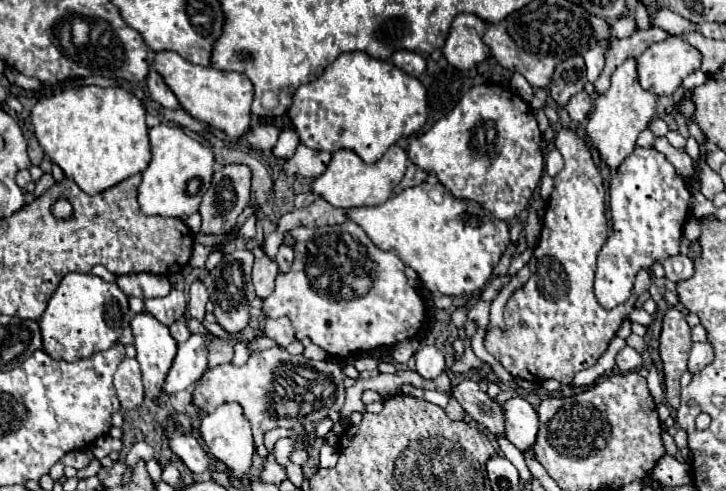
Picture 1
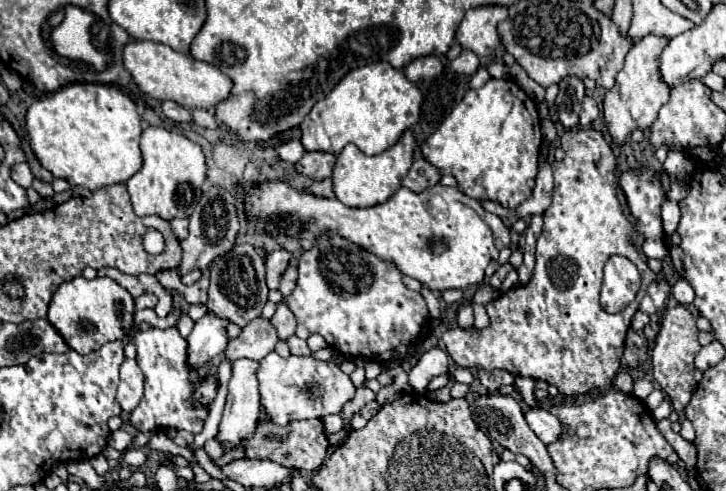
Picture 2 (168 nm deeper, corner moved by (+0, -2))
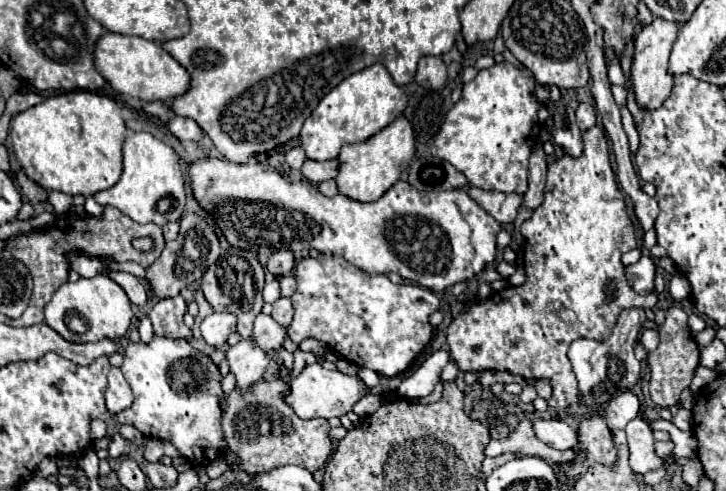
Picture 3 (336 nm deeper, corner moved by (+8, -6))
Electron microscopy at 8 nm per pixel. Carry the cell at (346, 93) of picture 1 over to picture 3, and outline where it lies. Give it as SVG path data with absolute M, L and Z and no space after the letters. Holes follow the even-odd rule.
M375 63L343 79L333 91L329 91L319 105L313 109L311 117L305 119L301 129L301 147L307 153L307 159L329 161L339 155L339 149L347 143L363 143L369 137L377 135L389 123L403 115L407 107L405 91L391 79L389 71Z

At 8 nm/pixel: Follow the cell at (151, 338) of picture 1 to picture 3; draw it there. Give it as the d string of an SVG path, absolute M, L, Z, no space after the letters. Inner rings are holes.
M153 335L149 343L139 341L139 343L129 343L125 347L125 363L121 365L121 371L135 395L133 405L117 415L117 421L121 425L133 425L145 437L171 441L177 447L177 451L193 463L207 465L213 459L221 457L221 447L225 445L221 431L221 409L219 409L221 377L217 365L207 355L195 351L185 339L167 339Z

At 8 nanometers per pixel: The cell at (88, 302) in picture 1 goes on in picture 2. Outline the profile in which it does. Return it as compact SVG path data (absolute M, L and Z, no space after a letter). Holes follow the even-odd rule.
M75 277L73 281L63 283L55 291L47 319L63 335L71 349L75 349L81 355L87 355L109 341L125 339L133 327L133 313L135 303L131 293L123 289L119 283L115 283L111 277Z

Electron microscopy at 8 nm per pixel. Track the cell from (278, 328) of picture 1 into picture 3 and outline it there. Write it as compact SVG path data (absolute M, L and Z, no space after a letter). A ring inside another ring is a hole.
M281 297L273 303L273 313L271 317L281 325L281 327L289 327L291 321L293 321L293 307L291 307L291 299L287 297Z

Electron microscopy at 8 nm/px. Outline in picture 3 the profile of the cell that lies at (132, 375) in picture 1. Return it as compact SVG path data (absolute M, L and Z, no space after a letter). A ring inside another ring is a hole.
M111 367L111 371L109 371L109 387L105 393L105 403L113 415L125 411L133 403L133 391L131 391L129 383L125 381L119 367Z

